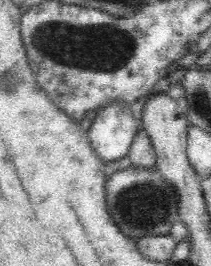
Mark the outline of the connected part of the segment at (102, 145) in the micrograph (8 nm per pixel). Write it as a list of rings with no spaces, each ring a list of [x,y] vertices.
[[[119,102],[101,108],[87,131],[90,145],[105,163],[128,155],[132,139],[140,129],[130,106]]]

